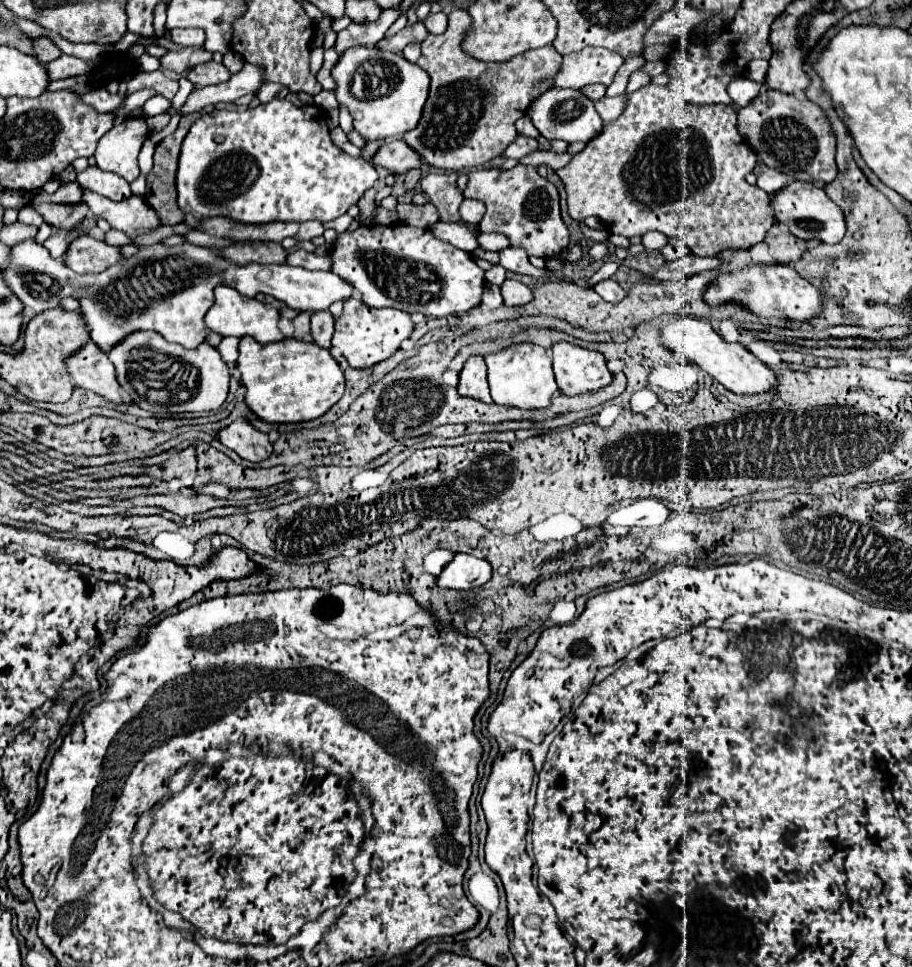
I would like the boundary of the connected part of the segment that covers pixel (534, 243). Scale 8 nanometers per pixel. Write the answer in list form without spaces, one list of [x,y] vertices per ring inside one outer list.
[[[516,165],[508,171],[474,171],[472,199],[480,199],[486,205],[478,229],[482,233],[504,233],[512,247],[522,247],[528,255],[548,259],[562,253],[570,243],[570,233],[560,217],[558,189],[548,179],[542,179],[532,165]]]

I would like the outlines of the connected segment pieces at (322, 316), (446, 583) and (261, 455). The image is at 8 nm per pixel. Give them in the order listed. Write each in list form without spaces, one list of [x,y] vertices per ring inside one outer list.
[[[316,311],[312,313],[312,339],[318,347],[330,349],[330,339],[334,331],[334,317],[330,311]]]
[[[456,553],[454,561],[446,565],[442,575],[438,577],[438,587],[468,591],[482,587],[486,581],[490,581],[490,577],[492,577],[492,567],[488,561],[466,553]]]
[[[236,419],[232,425],[220,431],[218,439],[246,461],[260,463],[272,455],[272,443],[268,441],[268,435],[256,431],[246,419]]]

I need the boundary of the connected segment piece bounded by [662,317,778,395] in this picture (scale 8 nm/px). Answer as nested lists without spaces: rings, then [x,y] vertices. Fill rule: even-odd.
[[[682,317],[682,321],[672,321],[662,329],[662,343],[676,357],[694,361],[694,365],[710,373],[718,383],[722,383],[728,391],[736,395],[760,395],[778,389],[778,379],[772,369],[768,369],[760,359],[756,359],[744,345],[722,341],[708,321],[694,317]]]

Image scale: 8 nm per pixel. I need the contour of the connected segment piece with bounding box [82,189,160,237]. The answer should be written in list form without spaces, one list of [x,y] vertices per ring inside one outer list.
[[[82,189],[82,201],[96,217],[104,217],[112,229],[124,231],[128,237],[136,237],[160,225],[156,211],[152,211],[152,207],[148,207],[148,203],[136,195],[126,201],[110,201],[88,189]]]

